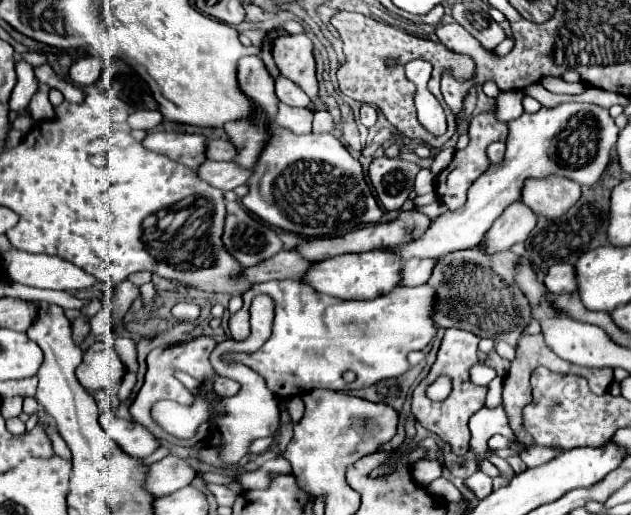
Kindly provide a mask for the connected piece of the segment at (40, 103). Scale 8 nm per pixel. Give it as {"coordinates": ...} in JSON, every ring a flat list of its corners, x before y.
{"coordinates":[[41,85,41,91,29,103,29,113,31,113,31,117,35,121,43,121,43,119,53,117,53,107,51,107,51,103,47,99,47,93,49,93,49,87]]}

